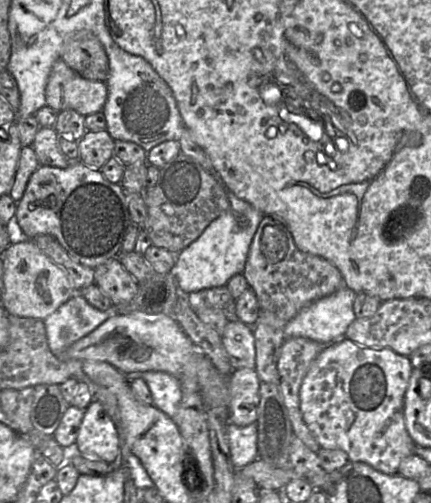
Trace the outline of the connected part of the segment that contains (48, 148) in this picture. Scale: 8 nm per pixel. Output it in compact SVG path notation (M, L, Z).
M40 127L31 145L40 165L66 168L71 161L59 147L59 134L53 127Z

